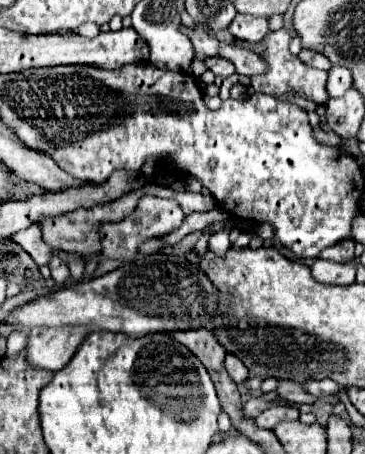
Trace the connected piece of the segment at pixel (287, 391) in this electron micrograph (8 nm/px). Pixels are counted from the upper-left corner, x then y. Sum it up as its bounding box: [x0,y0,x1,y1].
[278,380,318,404]

